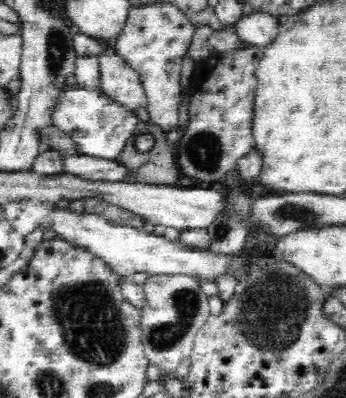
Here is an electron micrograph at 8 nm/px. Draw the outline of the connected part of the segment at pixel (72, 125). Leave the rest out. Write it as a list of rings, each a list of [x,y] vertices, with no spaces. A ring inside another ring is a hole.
[[[65,82],[58,87],[58,91],[58,98],[52,106],[52,125],[74,141],[78,153],[116,160],[122,148],[126,147],[135,135],[139,119],[134,111],[106,96],[100,89],[86,89],[80,85],[70,87]]]

